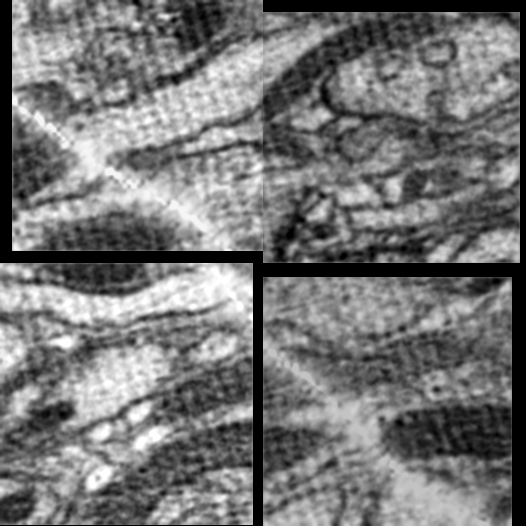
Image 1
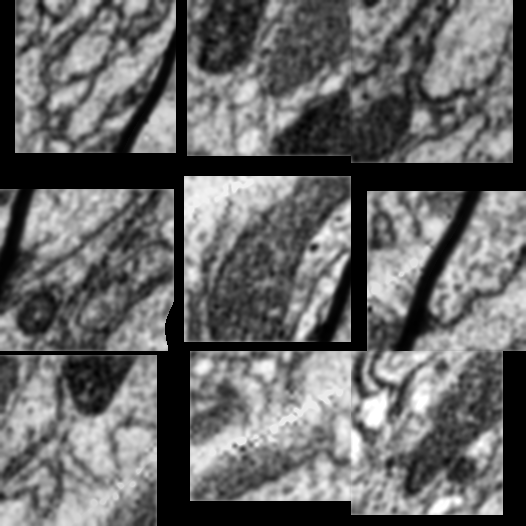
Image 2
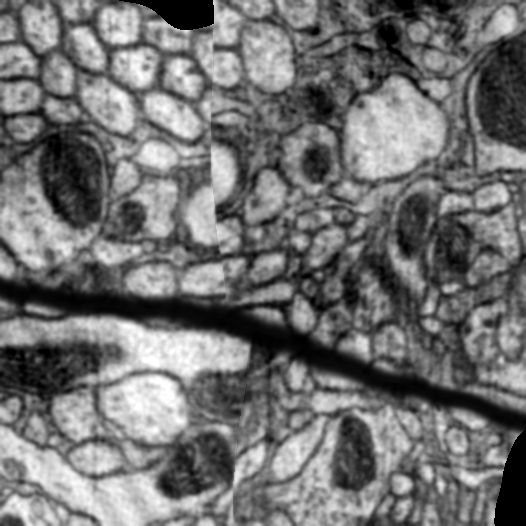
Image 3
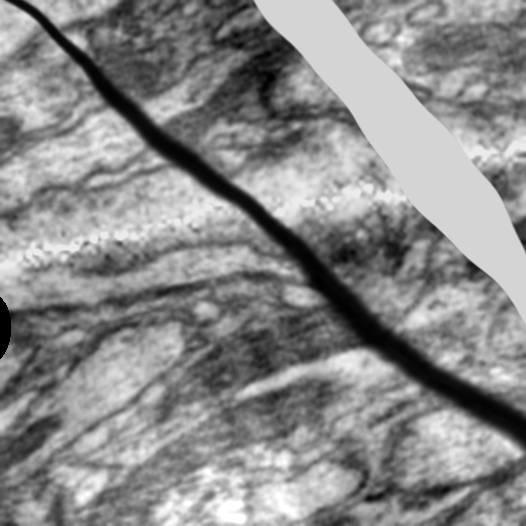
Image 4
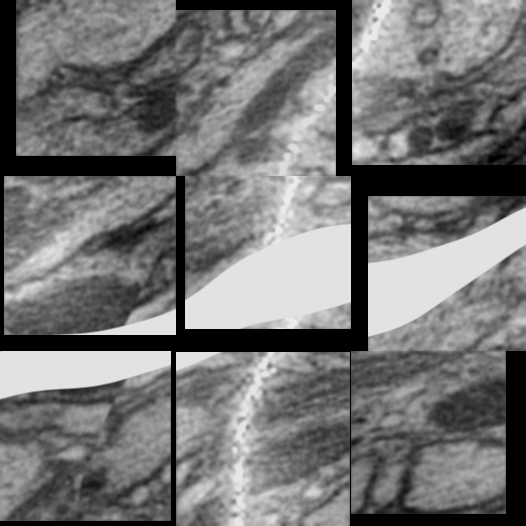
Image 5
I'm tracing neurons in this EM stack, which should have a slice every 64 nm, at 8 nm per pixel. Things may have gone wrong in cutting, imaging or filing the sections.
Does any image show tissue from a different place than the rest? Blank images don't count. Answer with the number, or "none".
3

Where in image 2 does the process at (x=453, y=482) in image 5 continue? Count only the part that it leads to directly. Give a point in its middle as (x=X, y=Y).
(x=465, y=49)

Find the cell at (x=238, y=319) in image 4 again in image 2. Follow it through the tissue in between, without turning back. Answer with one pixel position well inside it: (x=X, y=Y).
(x=45, y=485)

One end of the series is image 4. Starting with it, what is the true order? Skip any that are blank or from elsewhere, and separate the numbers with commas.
4, 1, 5, 2

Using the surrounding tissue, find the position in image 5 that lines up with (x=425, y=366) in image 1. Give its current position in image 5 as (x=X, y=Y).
(x=458, y=351)

